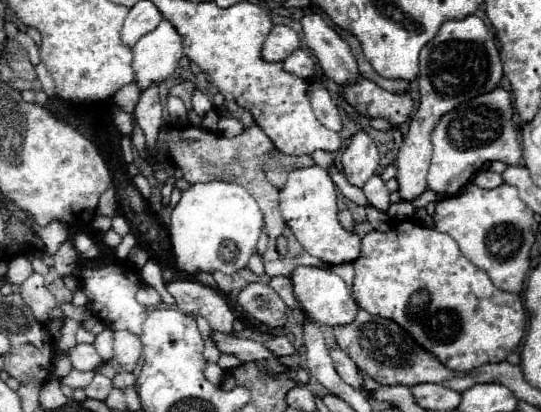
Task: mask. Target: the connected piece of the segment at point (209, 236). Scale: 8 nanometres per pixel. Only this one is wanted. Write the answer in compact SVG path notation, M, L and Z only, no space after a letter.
M224 181L190 185L186 191L182 191L180 203L172 211L170 241L172 241L174 265L188 275L214 273L214 271L236 273L236 271L246 267L250 255L256 251L260 227L262 227L262 211L244 187L240 187L236 183L224 183Z

